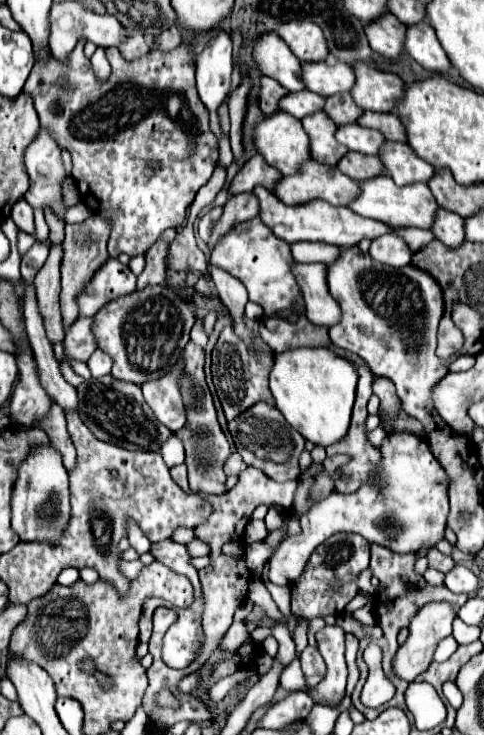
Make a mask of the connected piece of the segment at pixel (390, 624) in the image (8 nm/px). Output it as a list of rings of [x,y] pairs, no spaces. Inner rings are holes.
[[[372,545],[372,557],[370,557],[370,569],[372,569],[372,573],[374,573],[374,577],[380,581],[380,583],[384,583],[386,585],[386,589],[380,593],[380,595],[376,595],[376,613],[378,613],[378,617],[376,617],[376,623],[382,627],[382,631],[384,631],[384,637],[380,639],[370,639],[370,637],[366,637],[366,639],[362,639],[360,641],[360,649],[357,652],[356,663],[360,671],[360,679],[356,683],[356,687],[354,687],[354,693],[352,693],[352,705],[366,717],[366,719],[374,719],[376,715],[380,715],[380,711],[382,709],[386,709],[386,707],[400,707],[400,709],[404,709],[406,711],[406,703],[404,703],[404,691],[406,691],[406,687],[408,687],[408,683],[406,681],[402,681],[402,679],[398,679],[392,671],[392,667],[390,667],[390,663],[392,663],[392,657],[396,655],[396,651],[398,651],[398,643],[396,643],[396,635],[398,635],[398,629],[400,627],[408,627],[410,625],[410,621],[412,621],[412,617],[426,605],[426,603],[432,603],[432,601],[448,601],[448,603],[452,603],[452,609],[454,611],[458,611],[466,601],[468,601],[468,595],[454,595],[445,585],[440,586],[431,586],[426,581],[424,581],[424,577],[422,575],[418,575],[416,571],[414,571],[414,561],[416,561],[416,557],[410,553],[410,555],[398,555],[398,553],[394,553],[394,551],[390,551],[390,549],[386,549],[386,547],[380,547],[380,545]],[[370,643],[376,643],[382,647],[382,653],[384,653],[384,659],[382,659],[382,669],[384,669],[384,673],[387,675],[389,680],[394,683],[394,687],[396,687],[396,695],[388,701],[388,703],[384,703],[384,705],[380,705],[378,709],[370,709],[370,707],[364,707],[362,703],[360,703],[360,691],[362,691],[362,687],[366,681],[368,676],[368,667],[364,664],[363,652]]]

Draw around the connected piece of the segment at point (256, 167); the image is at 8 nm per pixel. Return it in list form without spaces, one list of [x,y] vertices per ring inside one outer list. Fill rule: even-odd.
[[[256,155],[246,161],[246,165],[238,171],[238,175],[231,182],[228,192],[235,195],[242,192],[253,191],[256,185],[264,185],[274,193],[274,181],[278,181],[282,173],[278,173],[274,167],[266,165],[262,155]]]

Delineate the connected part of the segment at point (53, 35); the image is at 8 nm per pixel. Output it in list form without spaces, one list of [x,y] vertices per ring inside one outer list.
[[[64,1],[64,3],[52,5],[52,11],[50,11],[50,51],[62,65],[68,63],[70,51],[74,49],[74,45],[82,37],[96,43],[96,45],[102,45],[102,47],[118,47],[128,39],[128,35],[130,35],[130,31],[124,29],[116,21],[116,17],[112,17],[108,13],[106,15],[90,13],[78,1]]]

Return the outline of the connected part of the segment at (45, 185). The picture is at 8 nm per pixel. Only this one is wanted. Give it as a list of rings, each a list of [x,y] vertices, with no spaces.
[[[40,129],[38,137],[26,147],[24,151],[24,165],[26,165],[26,173],[30,177],[30,189],[24,195],[24,199],[34,207],[34,209],[50,209],[54,215],[62,217],[64,223],[82,223],[84,219],[88,219],[92,215],[92,211],[88,209],[88,205],[74,205],[74,207],[66,207],[64,199],[62,199],[62,179],[66,177],[64,167],[62,167],[62,157],[60,157],[60,149],[58,143],[54,141],[54,135],[48,129]]]

